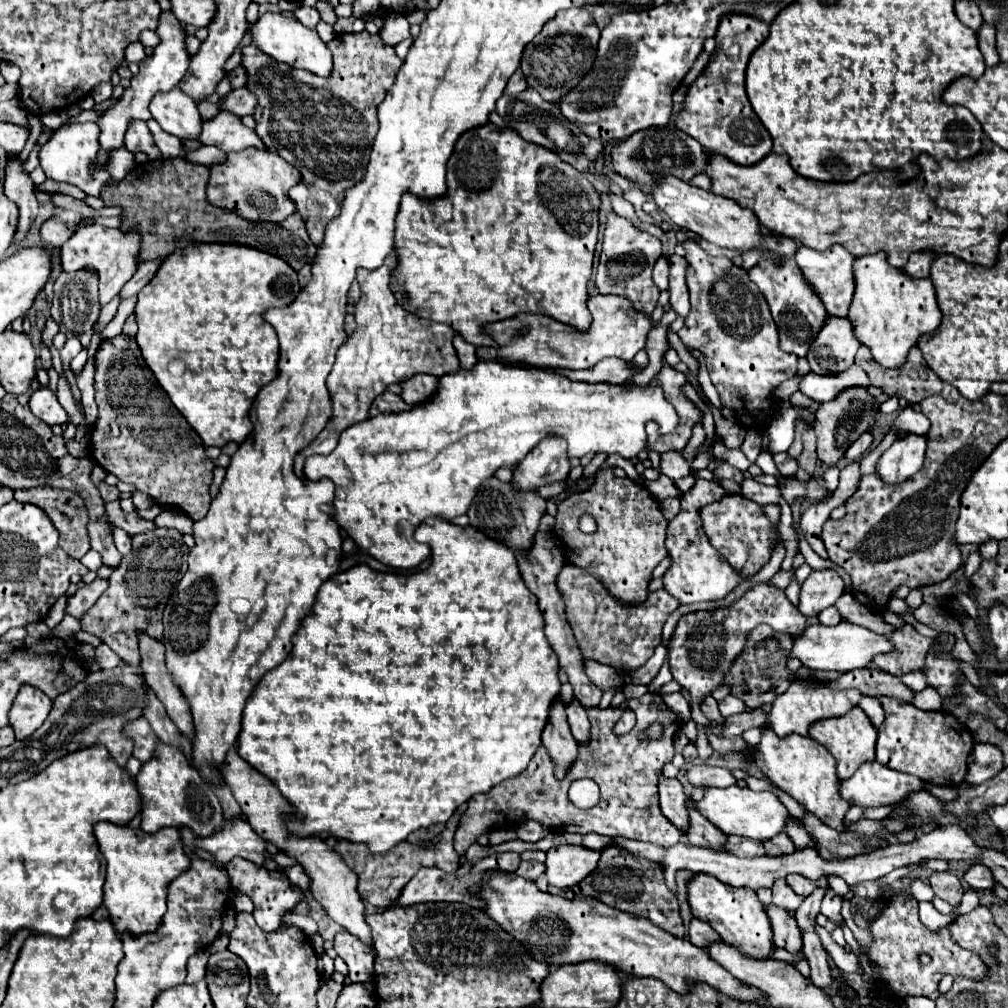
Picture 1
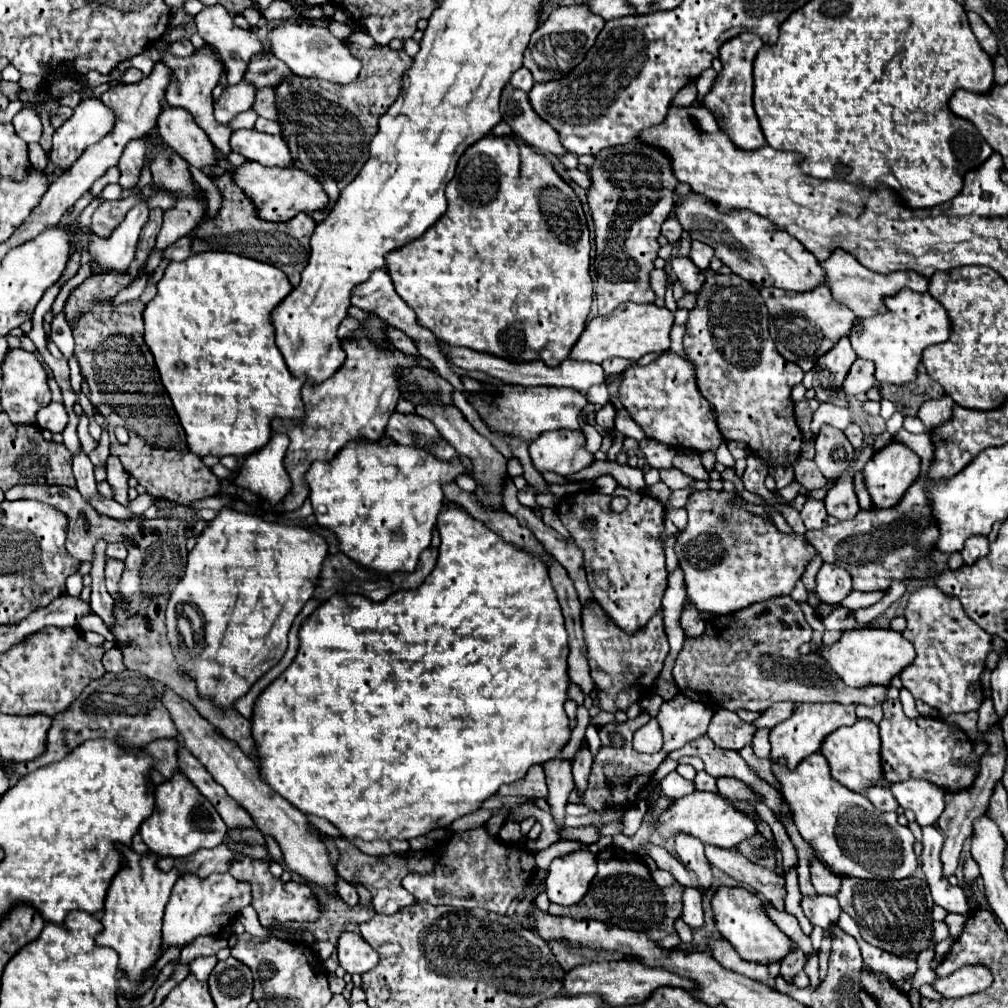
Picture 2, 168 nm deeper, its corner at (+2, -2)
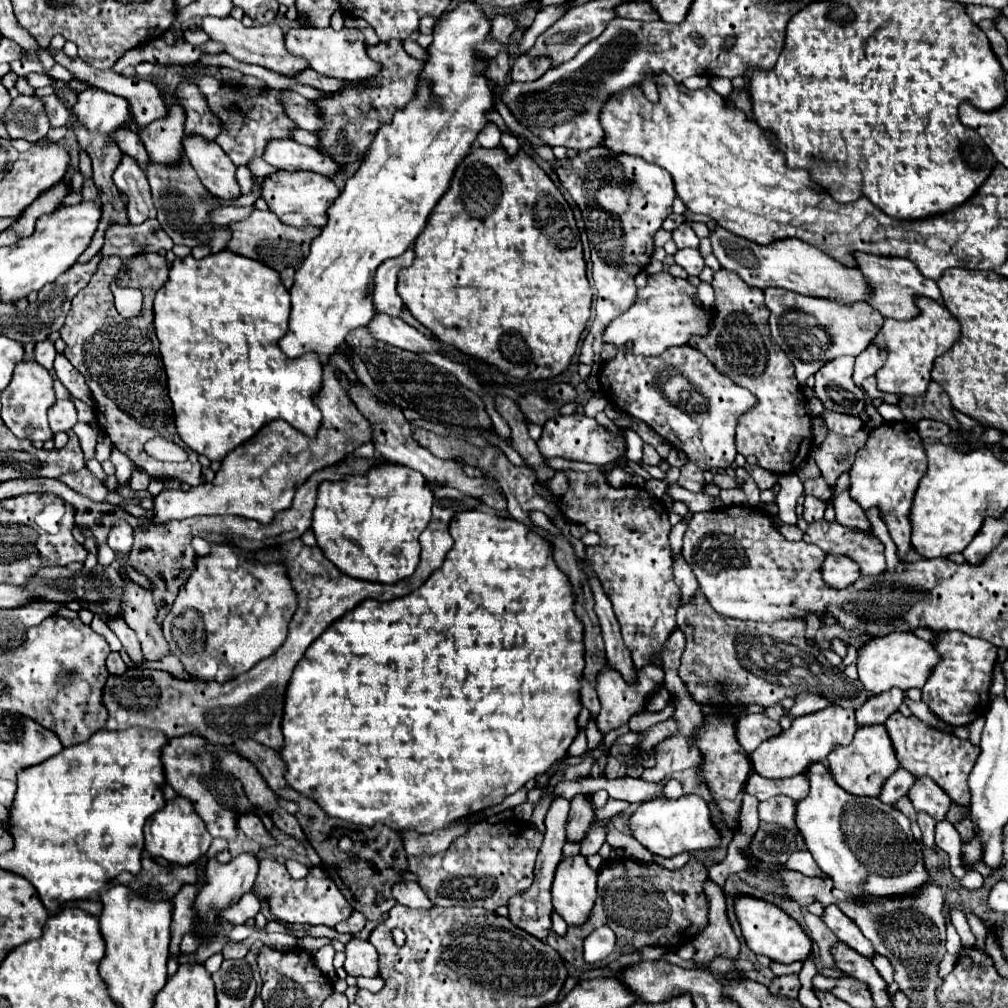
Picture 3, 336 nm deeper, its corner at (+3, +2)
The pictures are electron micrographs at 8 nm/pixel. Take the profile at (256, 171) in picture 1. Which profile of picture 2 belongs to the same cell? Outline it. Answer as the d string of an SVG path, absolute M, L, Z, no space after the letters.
M247 162L237 168L235 172L235 184L251 198L251 202L257 206L259 216L269 222L287 222L299 212L317 212L325 210L329 196L311 174L299 170L299 168L267 168L259 162Z

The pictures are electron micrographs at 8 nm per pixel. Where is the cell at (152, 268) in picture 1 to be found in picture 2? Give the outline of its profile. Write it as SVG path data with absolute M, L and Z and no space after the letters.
M187 234L185 238L181 238L169 246L165 250L165 256L171 260L185 260L187 256L191 256L191 244L193 244L193 234Z

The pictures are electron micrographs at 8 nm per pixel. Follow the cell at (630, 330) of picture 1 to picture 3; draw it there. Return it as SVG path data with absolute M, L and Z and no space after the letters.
M668 272L648 276L646 288L638 290L632 308L614 318L602 332L602 342L612 344L616 350L658 356L670 346L686 344L692 334L704 336L710 330L710 318L706 318L702 306L692 300L692 294L696 294L694 286L682 278L670 276Z

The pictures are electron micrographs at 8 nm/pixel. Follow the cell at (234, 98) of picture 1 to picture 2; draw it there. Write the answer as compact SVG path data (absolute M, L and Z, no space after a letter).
M261 88L259 96L253 104L253 110L263 118L277 120L279 112L277 112L277 106L275 106L275 88Z

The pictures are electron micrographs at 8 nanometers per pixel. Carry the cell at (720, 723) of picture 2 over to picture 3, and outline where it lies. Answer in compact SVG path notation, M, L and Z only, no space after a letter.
M748 714L736 720L736 738L748 754L754 752L760 742L780 734L780 730L780 724L776 720L766 718L764 714Z

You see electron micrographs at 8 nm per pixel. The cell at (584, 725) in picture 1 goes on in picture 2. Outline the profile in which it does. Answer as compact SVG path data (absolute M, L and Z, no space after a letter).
M581 746L579 752L575 754L575 762L573 762L573 780L575 780L575 788L577 788L579 796L583 796L583 792L587 790L587 778L591 772L591 764L593 764L593 758L591 758L589 748Z

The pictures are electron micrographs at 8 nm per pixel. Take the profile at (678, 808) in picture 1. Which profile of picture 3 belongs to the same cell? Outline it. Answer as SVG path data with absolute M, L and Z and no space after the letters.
M710 878L704 882L704 892L708 900L708 924L692 938L692 946L696 948L694 962L710 962L716 956L736 958L740 944L726 918L724 892Z

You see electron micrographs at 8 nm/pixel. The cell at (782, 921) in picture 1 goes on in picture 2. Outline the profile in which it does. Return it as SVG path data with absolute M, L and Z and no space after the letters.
M793 950L793 952L791 952L787 958L783 958L783 962L781 962L781 976L783 976L789 984L793 984L793 976L795 976L797 972L801 972L803 966L805 966L805 954L803 954L801 950Z

